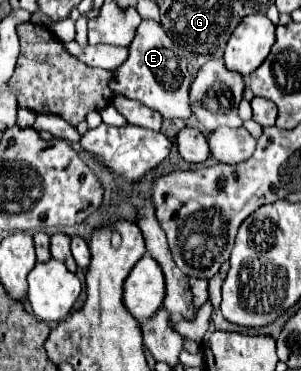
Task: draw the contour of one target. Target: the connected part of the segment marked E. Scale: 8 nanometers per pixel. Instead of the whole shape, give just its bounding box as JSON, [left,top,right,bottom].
[110,20,190,120]

